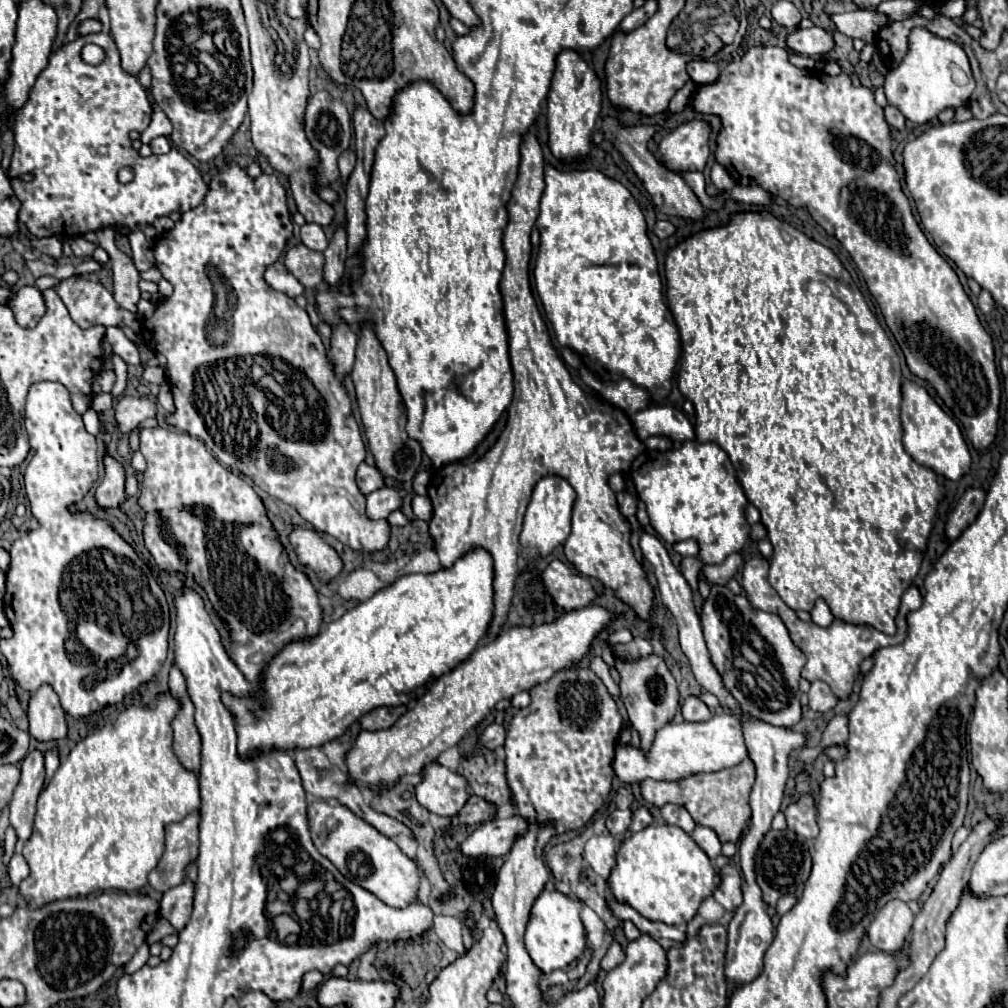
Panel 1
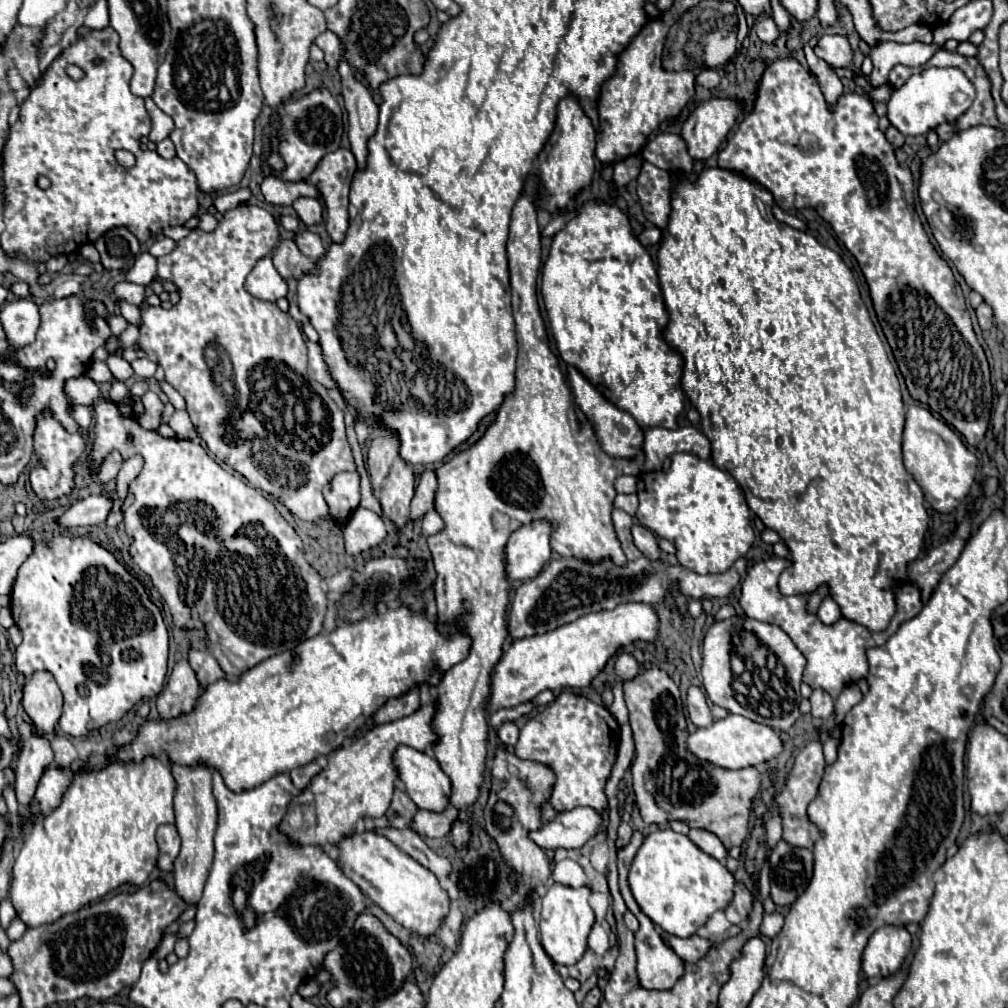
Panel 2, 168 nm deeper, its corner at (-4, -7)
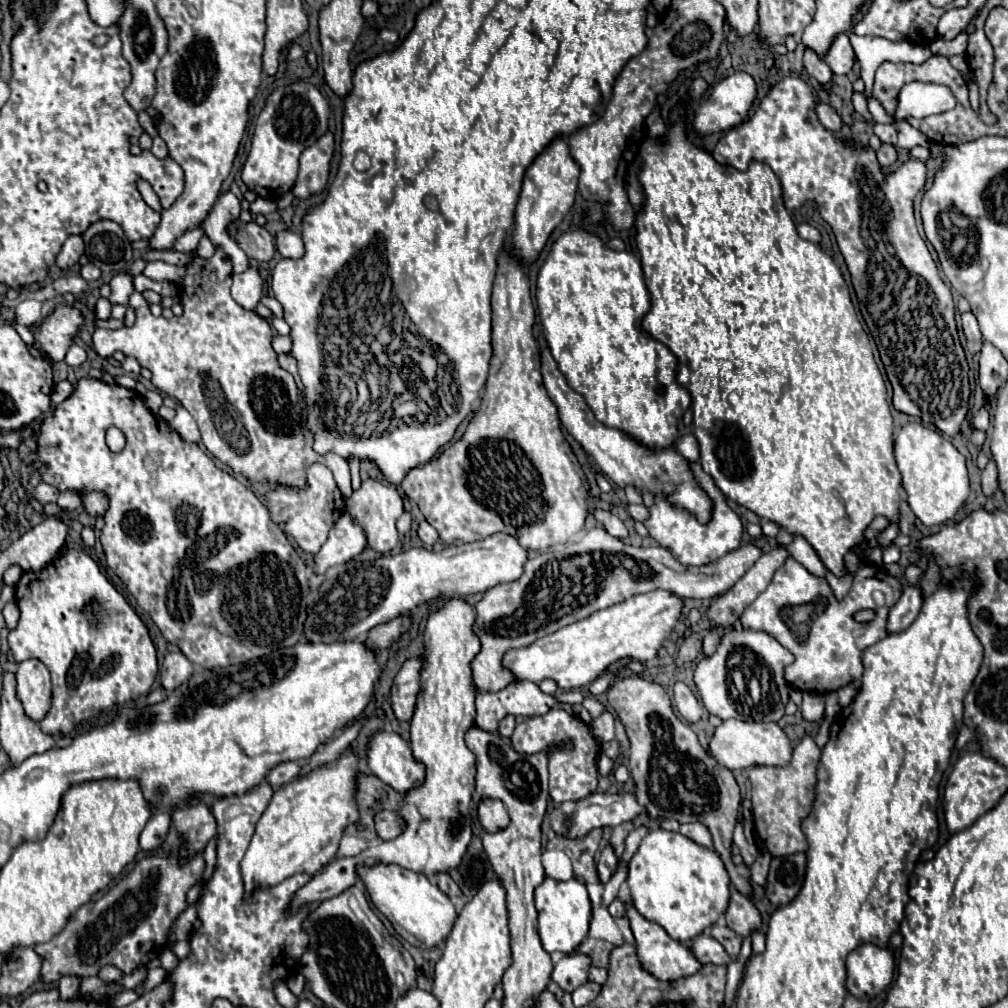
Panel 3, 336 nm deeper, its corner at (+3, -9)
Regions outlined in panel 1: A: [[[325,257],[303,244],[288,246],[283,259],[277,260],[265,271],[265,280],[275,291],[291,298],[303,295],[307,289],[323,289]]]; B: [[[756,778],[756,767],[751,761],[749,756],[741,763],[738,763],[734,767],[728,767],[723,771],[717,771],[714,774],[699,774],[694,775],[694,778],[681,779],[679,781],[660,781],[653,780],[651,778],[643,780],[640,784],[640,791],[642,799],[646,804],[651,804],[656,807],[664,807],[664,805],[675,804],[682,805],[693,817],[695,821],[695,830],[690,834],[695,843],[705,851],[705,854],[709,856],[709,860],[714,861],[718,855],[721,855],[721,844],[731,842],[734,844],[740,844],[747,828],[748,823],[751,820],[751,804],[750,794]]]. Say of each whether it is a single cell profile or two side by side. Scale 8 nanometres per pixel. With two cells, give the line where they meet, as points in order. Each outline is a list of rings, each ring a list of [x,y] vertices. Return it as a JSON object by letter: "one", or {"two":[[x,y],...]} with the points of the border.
{"A":{"two":[[283,259],[284,265],[305,286]]},"B":{"two":[[696,825],[699,824],[710,828],[718,836],[718,840],[721,843]]}}

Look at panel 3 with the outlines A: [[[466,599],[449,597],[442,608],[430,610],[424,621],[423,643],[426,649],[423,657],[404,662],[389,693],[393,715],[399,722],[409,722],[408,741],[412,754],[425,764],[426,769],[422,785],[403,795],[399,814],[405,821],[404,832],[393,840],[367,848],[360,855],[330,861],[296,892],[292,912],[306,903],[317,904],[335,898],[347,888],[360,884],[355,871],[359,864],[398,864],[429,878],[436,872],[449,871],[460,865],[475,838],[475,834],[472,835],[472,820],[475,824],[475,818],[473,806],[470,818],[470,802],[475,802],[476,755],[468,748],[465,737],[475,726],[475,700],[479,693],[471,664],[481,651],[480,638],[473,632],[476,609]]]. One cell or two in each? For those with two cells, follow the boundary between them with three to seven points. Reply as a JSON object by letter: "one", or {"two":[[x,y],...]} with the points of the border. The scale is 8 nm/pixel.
{"A":{"two":[[421,659],[419,689],[410,721]]}}

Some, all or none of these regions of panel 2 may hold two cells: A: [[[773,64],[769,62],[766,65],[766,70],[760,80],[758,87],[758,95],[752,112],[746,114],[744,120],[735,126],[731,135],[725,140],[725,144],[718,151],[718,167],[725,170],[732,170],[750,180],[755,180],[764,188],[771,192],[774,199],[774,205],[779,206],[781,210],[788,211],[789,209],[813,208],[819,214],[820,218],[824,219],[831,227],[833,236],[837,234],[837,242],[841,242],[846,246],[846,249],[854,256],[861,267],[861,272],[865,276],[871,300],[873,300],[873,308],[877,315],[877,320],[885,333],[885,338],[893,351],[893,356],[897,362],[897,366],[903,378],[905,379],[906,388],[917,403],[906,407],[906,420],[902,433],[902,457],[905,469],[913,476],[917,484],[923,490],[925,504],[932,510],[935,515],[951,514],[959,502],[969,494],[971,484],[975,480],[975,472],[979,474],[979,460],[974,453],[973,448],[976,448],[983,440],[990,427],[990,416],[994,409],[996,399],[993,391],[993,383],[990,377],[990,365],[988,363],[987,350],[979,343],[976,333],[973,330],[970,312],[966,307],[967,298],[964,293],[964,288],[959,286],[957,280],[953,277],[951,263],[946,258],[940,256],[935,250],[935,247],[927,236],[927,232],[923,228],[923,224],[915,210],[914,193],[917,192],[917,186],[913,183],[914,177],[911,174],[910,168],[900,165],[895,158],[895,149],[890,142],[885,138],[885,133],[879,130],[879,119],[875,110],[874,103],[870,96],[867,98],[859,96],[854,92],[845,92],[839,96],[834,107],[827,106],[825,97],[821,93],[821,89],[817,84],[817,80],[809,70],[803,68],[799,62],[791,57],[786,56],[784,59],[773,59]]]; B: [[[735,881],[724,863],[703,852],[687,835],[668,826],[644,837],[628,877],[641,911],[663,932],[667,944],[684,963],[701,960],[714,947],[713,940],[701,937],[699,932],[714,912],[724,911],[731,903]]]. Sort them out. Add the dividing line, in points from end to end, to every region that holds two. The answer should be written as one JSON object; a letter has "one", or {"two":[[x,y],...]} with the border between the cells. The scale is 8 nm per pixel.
{"A":{"two":[[917,403],[923,404],[949,424],[972,449]]},"B":{"two":[[698,933],[696,932],[687,937],[664,934]]}}

